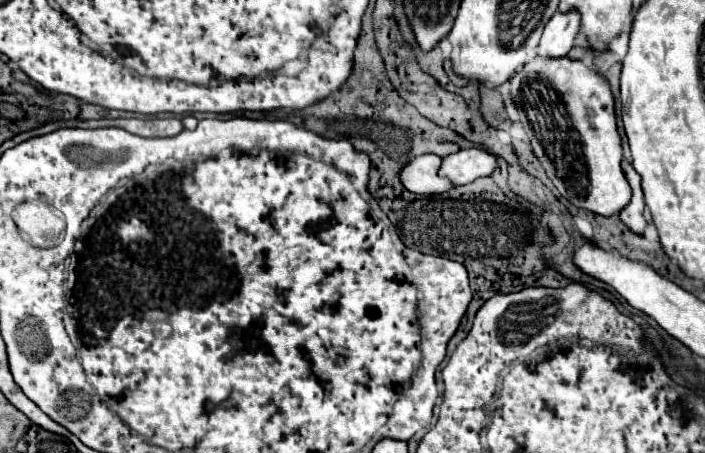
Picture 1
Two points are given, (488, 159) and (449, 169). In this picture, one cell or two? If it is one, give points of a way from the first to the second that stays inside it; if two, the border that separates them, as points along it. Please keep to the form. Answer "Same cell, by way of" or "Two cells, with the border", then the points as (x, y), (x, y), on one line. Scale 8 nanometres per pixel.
Same cell, by way of (468, 164)

